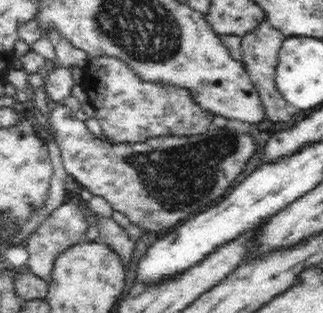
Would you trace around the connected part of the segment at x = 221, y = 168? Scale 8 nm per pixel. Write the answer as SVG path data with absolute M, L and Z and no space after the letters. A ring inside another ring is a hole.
M63 105L49 111L48 121L54 130L56 144L61 152L64 170L82 189L94 196L103 197L114 211L125 214L131 223L147 231L159 231L174 227L190 214L198 214L210 208L214 200L221 197L242 174L244 167L256 152L254 138L234 129L211 127L198 136L159 136L135 143L113 143L97 138Z

